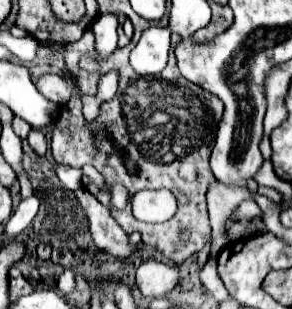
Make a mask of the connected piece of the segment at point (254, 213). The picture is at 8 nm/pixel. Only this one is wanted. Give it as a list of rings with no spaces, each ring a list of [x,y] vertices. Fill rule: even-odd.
[[[246,200],[240,203],[233,211],[231,219],[241,221],[254,217],[261,217],[262,214],[262,210],[254,200]]]

